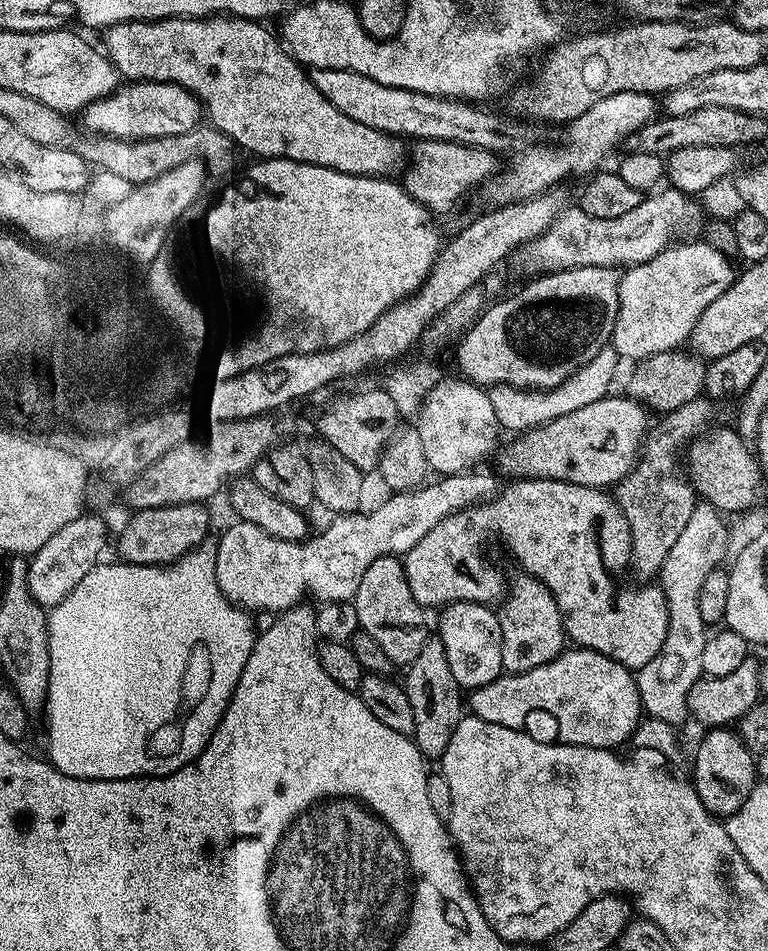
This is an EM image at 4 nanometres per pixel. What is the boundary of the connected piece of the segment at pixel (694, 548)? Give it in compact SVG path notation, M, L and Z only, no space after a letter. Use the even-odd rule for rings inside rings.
M707 502L697 503L681 537L660 567L658 583L664 591L668 608L666 642L646 664L637 671L640 702L643 711L651 718L679 727L689 717L688 694L703 677L703 647L708 637L708 626L702 622L698 597L706 574L719 567L728 550L728 530L721 513Z

